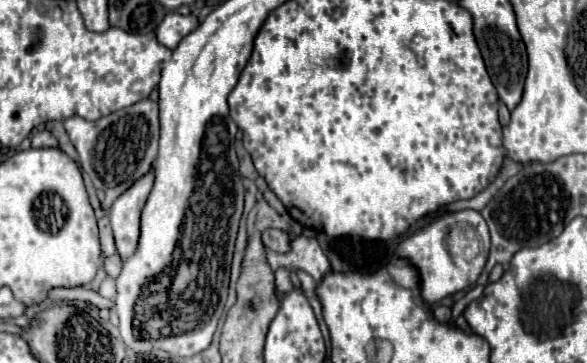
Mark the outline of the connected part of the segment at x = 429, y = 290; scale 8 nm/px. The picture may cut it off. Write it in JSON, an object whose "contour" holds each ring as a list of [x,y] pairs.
{"contour":[[[462,210],[462,212],[452,212],[452,214],[444,214],[442,218],[438,218],[436,222],[424,226],[422,230],[410,234],[408,238],[404,238],[398,248],[396,248],[396,256],[398,258],[404,258],[408,260],[416,270],[418,270],[418,276],[420,276],[420,294],[422,298],[428,302],[428,304],[434,304],[434,302],[440,302],[444,300],[446,296],[452,296],[464,288],[468,288],[472,282],[470,282],[470,268],[462,270],[454,264],[454,260],[450,258],[450,252],[446,248],[446,236],[448,236],[448,230],[456,224],[470,224],[478,236],[480,236],[480,242],[482,244],[488,244],[490,246],[490,236],[488,236],[488,226],[484,222],[484,218],[480,216],[480,212],[476,210]]]}

